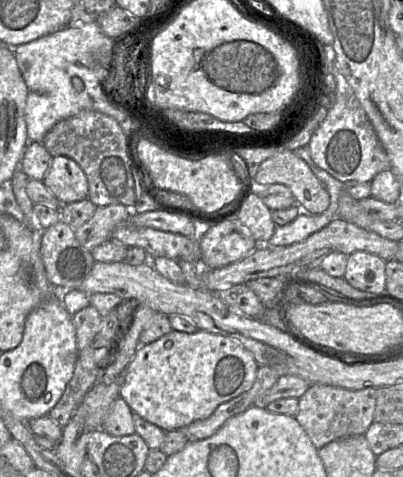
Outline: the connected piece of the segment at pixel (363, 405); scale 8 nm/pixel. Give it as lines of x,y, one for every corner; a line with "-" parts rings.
313,384
299,398
298,410
294,417
305,430
313,445
320,449
338,439
364,435
374,422
376,400
377,388
375,387
348,390
329,385

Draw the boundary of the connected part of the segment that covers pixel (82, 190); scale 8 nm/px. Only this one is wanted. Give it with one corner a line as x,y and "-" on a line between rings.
53,157
42,182
63,205
88,199
86,175
71,158

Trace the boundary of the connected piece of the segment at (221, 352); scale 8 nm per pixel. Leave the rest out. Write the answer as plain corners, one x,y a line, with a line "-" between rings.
173,330
160,339
147,345
141,345
138,348
133,360
130,362
124,372
124,383
120,388
120,397
127,402
133,413
139,415
144,420
160,427
164,431
178,430
190,425
195,421
209,418
215,412
218,406
249,390
255,382
258,367
259,365
255,361
252,353
248,351
238,340
233,340
229,337
206,332
204,330
198,330
195,333
186,333

